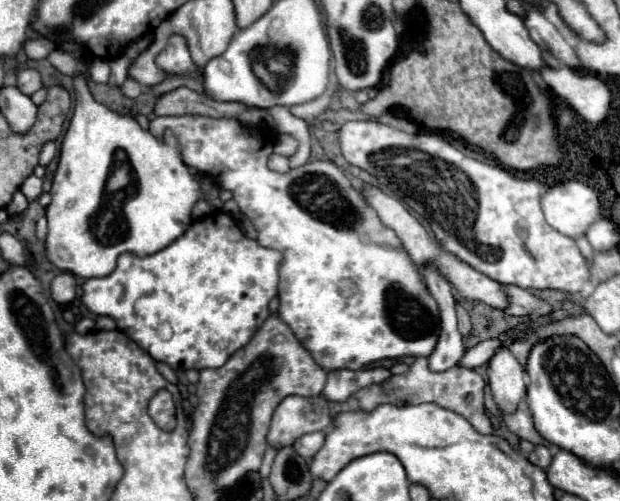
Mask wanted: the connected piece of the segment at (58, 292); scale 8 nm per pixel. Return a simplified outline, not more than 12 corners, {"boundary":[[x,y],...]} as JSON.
{"boundary":[[58,274],[50,296],[58,304],[70,304],[76,296],[76,278]]}

